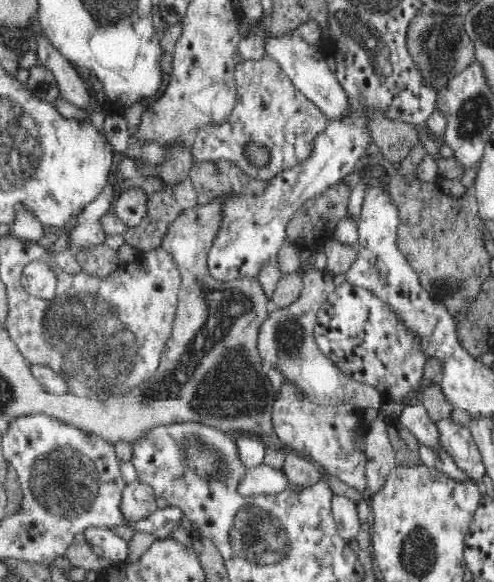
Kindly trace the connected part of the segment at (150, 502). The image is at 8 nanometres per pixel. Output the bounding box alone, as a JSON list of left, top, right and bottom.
[120,480,157,522]

